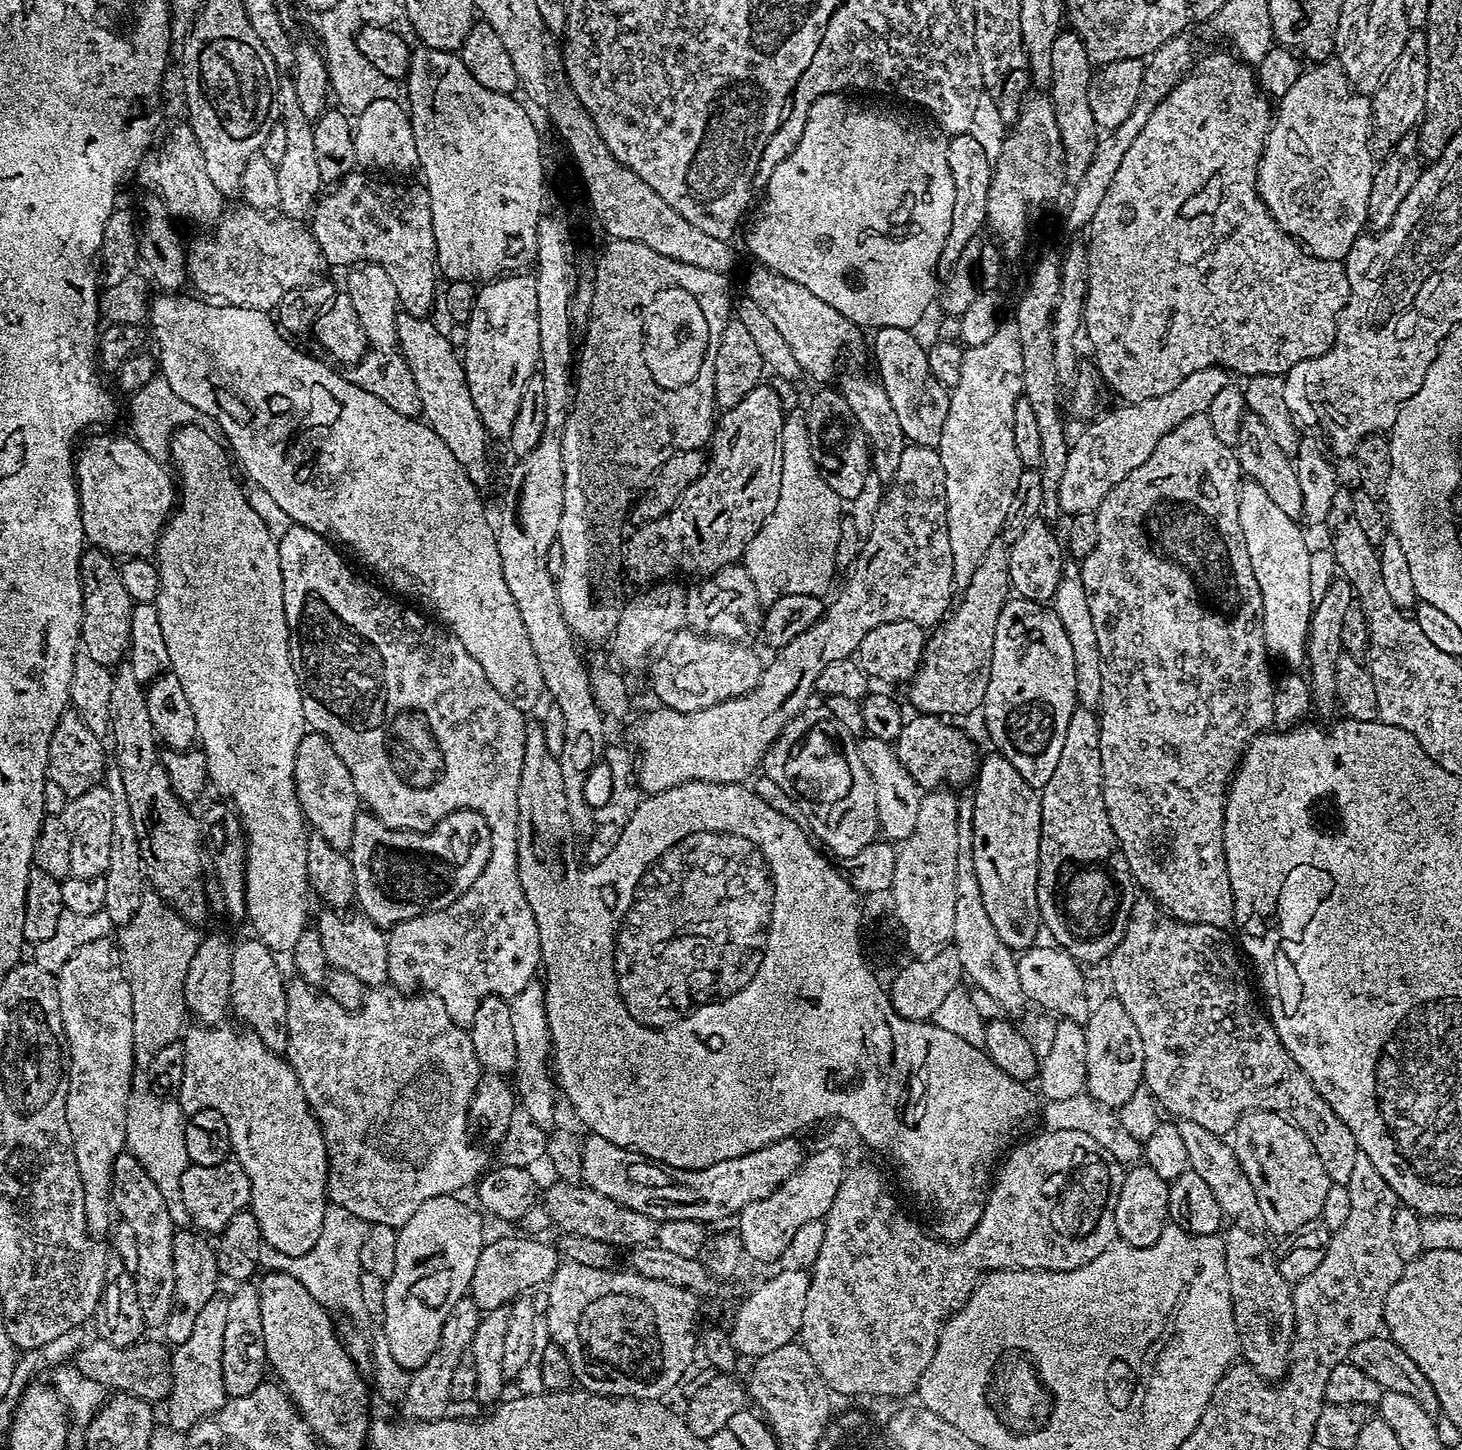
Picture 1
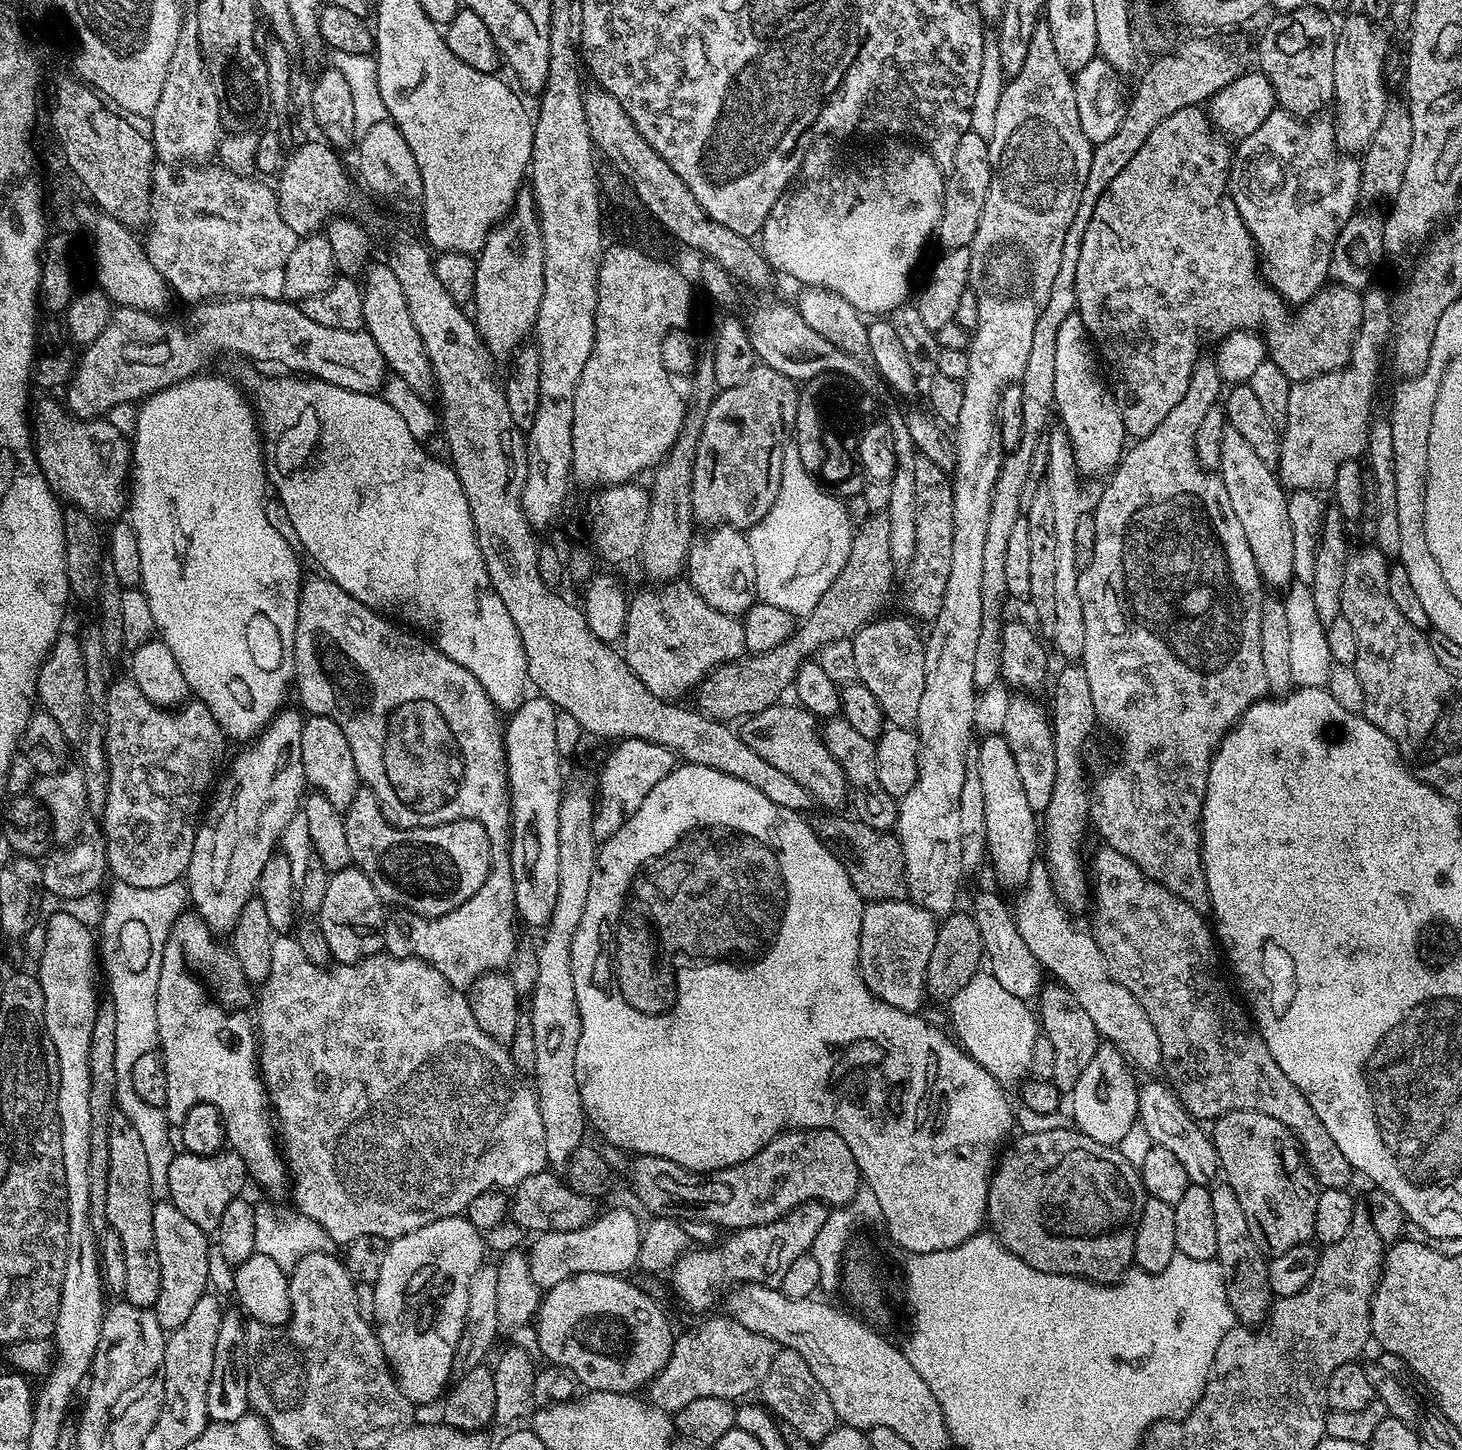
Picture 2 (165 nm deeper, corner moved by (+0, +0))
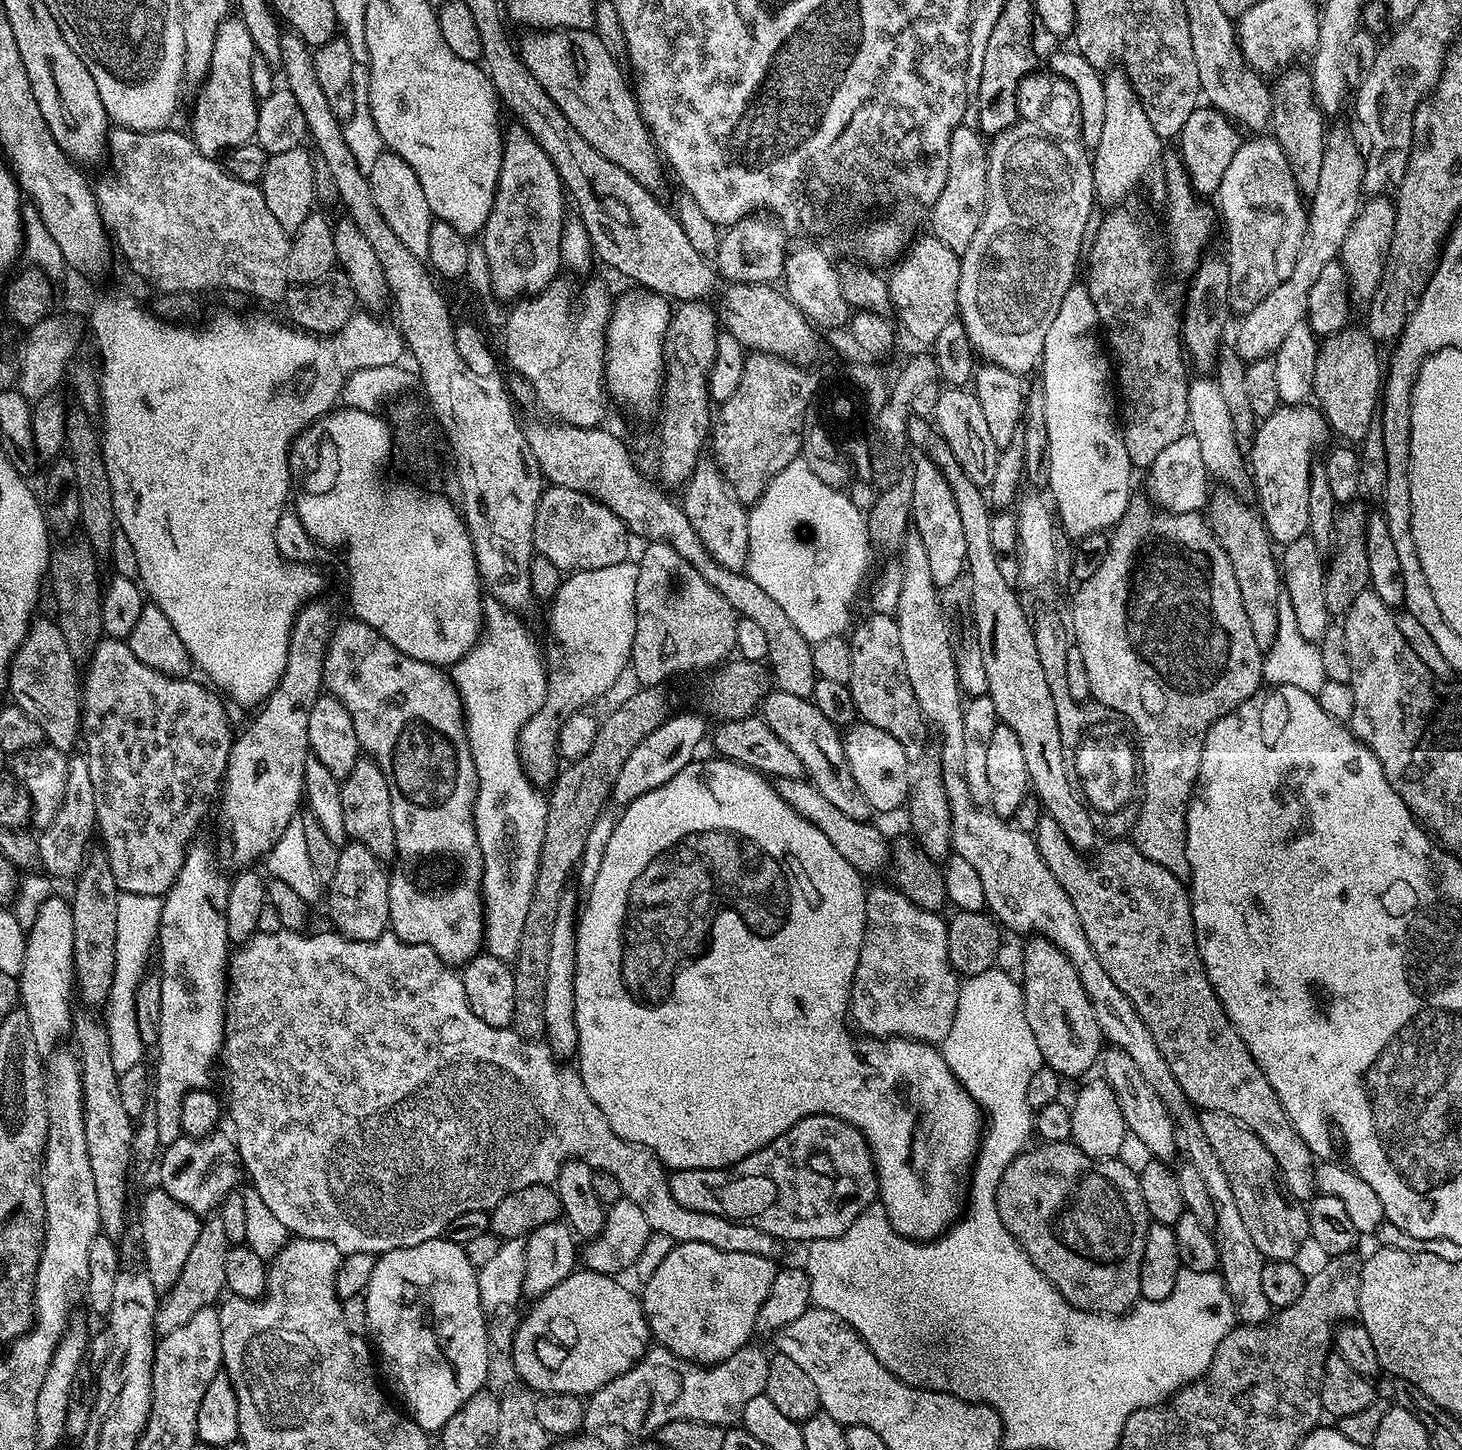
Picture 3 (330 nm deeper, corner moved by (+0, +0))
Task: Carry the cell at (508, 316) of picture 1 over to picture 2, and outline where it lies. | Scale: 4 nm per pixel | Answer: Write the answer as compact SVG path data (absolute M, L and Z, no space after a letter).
M528 190L516 194L516 202L506 219L493 228L488 241L476 260L476 295L474 297L474 323L481 342L488 348L488 355L511 357L525 343L524 336L531 337L536 327L538 306L544 289L544 243L540 229L540 217L536 214L536 201Z

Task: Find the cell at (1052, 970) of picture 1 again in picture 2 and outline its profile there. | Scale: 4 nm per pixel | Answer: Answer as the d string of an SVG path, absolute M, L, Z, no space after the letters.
M980 892L973 902L970 915L976 919L981 947L986 957L988 970L1010 994L1023 1000L1039 995L1044 984L1044 969L1030 952L1022 936L1018 934L1016 918L1010 904L992 892Z

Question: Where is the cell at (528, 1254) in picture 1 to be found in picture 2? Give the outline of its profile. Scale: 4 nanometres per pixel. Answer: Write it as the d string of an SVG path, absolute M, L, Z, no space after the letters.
M614 1208L578 1230L539 1233L526 1254L531 1277L542 1290L547 1290L578 1273L627 1273L624 1271L639 1261L641 1231L640 1221L628 1209Z

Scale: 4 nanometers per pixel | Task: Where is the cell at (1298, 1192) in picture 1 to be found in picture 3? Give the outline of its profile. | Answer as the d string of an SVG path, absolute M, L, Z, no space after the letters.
M1221 1112L1199 1113L1201 1132L1204 1140L1210 1144L1210 1150L1218 1157L1218 1163L1230 1178L1230 1190L1234 1190L1234 1202L1238 1202L1238 1210L1242 1214L1242 1222L1246 1222L1246 1230L1250 1238L1254 1238L1254 1246L1263 1254L1265 1261L1295 1261L1304 1240L1309 1239L1308 1209L1303 1203L1297 1202L1284 1187L1284 1177L1280 1174L1280 1163L1274 1158L1271 1147L1258 1138L1258 1134L1247 1123L1236 1120L1230 1114Z

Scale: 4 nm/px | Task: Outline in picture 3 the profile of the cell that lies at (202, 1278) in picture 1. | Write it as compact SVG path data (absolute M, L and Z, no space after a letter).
M153 1188L153 1192L145 1194L144 1205L140 1208L140 1236L144 1239L144 1266L148 1277L157 1293L163 1294L178 1282L186 1258L190 1258L190 1250L194 1250L194 1244L198 1242L202 1220L197 1213L182 1206L182 1202L170 1198L163 1188Z

